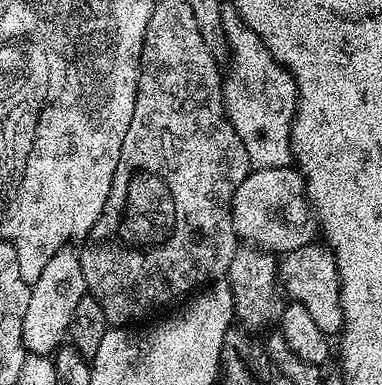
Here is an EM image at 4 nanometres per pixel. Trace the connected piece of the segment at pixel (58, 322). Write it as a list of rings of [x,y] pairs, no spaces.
[[[71,247],[58,250],[50,262],[46,262],[46,270],[31,285],[30,302],[26,306],[26,318],[22,318],[22,338],[24,347],[29,353],[47,356],[65,343],[72,327],[74,310],[78,302],[88,292],[86,278],[82,274],[80,252]]]

